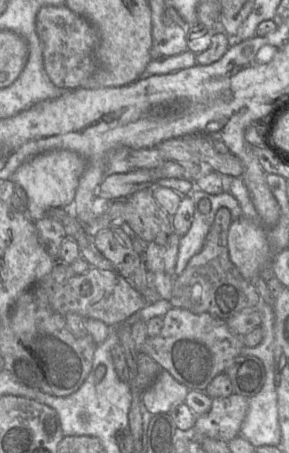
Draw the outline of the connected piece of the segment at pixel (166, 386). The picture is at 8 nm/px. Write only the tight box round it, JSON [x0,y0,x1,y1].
[143,370,189,415]

